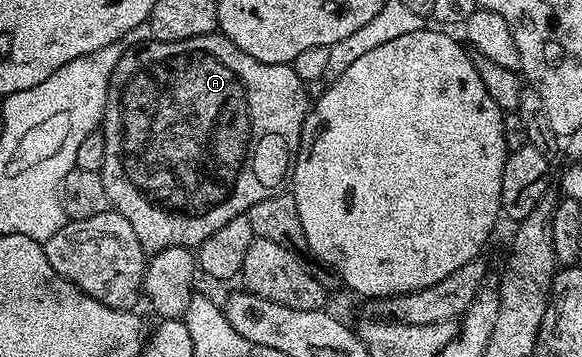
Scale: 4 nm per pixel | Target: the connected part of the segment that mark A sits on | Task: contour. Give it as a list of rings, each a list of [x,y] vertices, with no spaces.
[[[219,31],[202,34],[198,38],[182,38],[182,42],[162,42],[152,40],[141,43],[125,52],[124,57],[117,62],[110,74],[108,97],[104,107],[102,131],[106,142],[106,158],[102,175],[108,191],[109,205],[134,226],[134,234],[138,234],[138,242],[145,253],[161,252],[167,248],[199,248],[214,230],[226,226],[230,218],[245,215],[254,202],[262,202],[262,198],[277,195],[280,183],[287,181],[290,169],[300,151],[300,135],[304,129],[304,118],[310,111],[310,101],[306,91],[305,81],[294,74],[291,64],[267,64],[234,46],[230,38]]]

